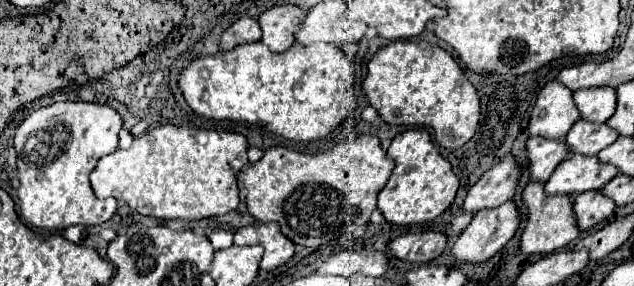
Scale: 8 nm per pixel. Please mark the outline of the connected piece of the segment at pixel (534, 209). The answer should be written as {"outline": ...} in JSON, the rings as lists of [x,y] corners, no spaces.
{"outline":[[[529,182],[523,190],[523,204],[527,210],[527,224],[525,224],[525,228],[521,232],[521,240],[519,240],[521,254],[547,256],[547,254],[553,254],[553,252],[565,248],[571,240],[575,240],[579,236],[579,228],[577,228],[577,222],[571,212],[571,196],[547,196],[543,192],[543,184]]]}

